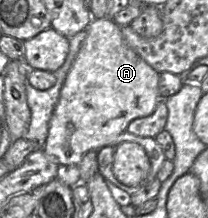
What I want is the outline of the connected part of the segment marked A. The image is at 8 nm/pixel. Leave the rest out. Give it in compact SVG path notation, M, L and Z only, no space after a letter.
M92 19L86 31L87 36L82 42L61 88L43 148L44 152L55 158L59 165L78 166L87 152L98 151L111 145L114 139L127 130L131 121L151 115L160 101L160 73L127 45L122 36L121 27L113 19Z

